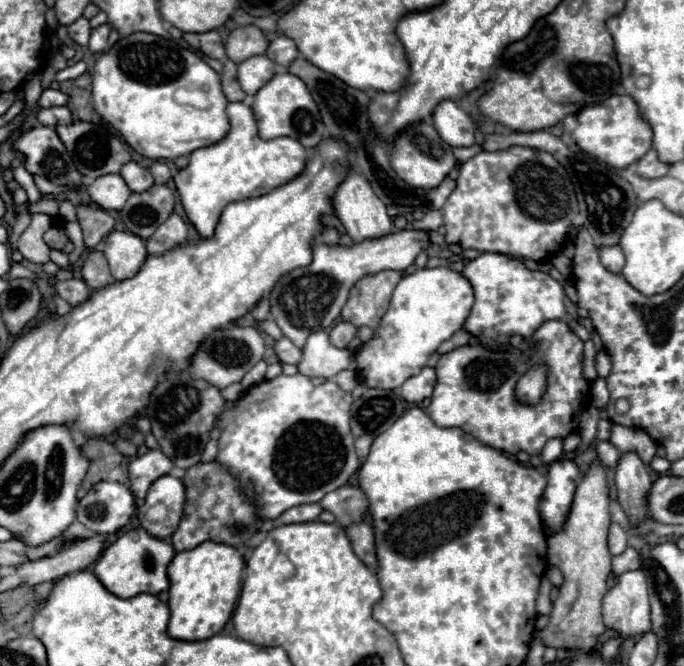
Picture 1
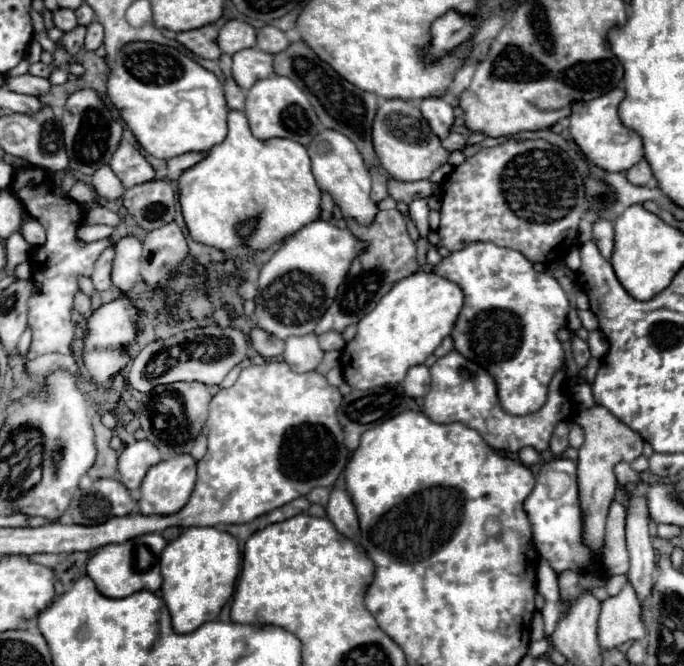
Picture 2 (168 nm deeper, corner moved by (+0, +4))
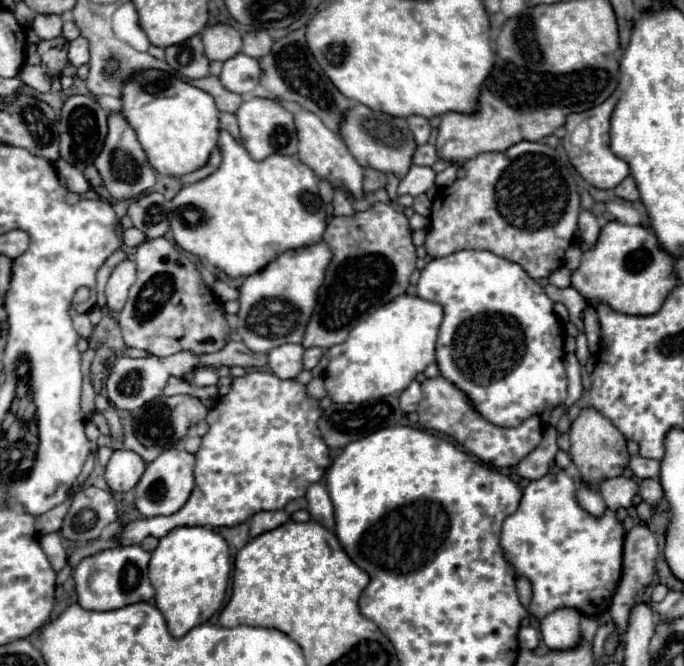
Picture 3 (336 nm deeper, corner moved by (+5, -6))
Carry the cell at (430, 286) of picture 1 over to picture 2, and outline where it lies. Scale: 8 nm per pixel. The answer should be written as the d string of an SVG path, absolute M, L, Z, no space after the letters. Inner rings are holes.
M416 272L402 278L360 322L356 336L342 348L340 366L344 380L354 390L398 384L412 366L424 360L450 334L462 308L462 290L434 272Z

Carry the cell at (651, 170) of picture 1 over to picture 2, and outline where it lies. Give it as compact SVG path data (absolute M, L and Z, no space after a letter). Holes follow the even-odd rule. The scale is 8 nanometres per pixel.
M640 160L634 168L630 168L626 172L626 178L634 186L646 186L652 180L652 170L650 170L650 166L648 166L646 160Z

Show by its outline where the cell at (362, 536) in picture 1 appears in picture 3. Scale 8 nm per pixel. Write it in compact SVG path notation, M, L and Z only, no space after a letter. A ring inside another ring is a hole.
M317 482L311 484L307 490L307 502L309 502L309 514L313 516L313 520L321 522L325 528L333 530L335 528L335 514L333 514L333 502L329 498L329 492L325 488L325 484Z

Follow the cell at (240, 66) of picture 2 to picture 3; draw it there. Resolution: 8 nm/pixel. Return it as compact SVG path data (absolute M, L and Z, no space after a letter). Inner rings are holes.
M237 54L223 62L223 72L219 78L229 92L249 96L257 88L259 76L261 76L259 62L245 54Z

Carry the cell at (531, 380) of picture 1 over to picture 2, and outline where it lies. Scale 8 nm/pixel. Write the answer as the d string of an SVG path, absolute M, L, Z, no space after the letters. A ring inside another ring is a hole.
M472 242L466 248L442 258L442 262L432 268L432 272L458 284L464 292L464 306L450 334L454 340L454 350L480 364L496 380L498 400L508 414L524 416L542 408L552 376L564 364L562 344L556 334L566 324L570 302L558 280L544 272L536 272L534 264L520 252L500 248L492 242Z

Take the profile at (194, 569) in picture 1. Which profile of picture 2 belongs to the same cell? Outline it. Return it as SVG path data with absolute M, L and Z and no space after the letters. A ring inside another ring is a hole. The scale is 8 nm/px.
M184 528L182 534L168 542L160 554L162 598L170 610L174 630L188 634L204 622L216 620L222 606L234 592L234 582L240 572L240 550L232 534L208 528Z

